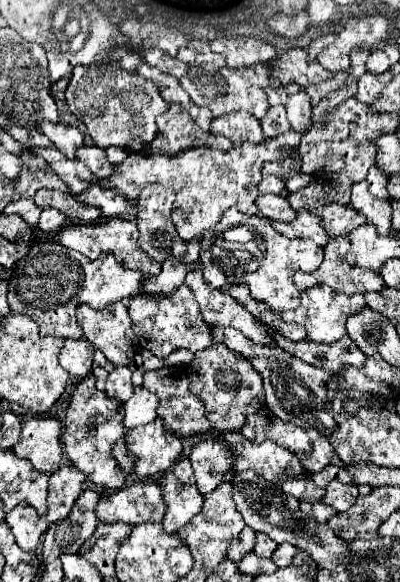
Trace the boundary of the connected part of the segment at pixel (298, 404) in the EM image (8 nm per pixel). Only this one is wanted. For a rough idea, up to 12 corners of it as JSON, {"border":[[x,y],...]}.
{"border":[[235,328],[211,334],[261,374],[267,406],[299,428],[335,426],[333,372],[261,348]]}

